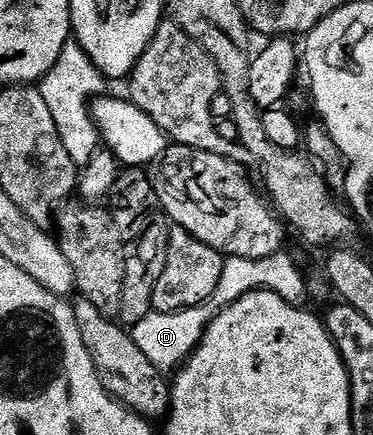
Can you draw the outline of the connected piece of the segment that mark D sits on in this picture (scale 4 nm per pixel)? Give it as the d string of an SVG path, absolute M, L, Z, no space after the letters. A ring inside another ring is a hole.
M282 251L267 259L228 258L223 267L223 275L219 279L219 287L215 287L215 295L210 301L174 313L151 312L143 319L139 319L139 323L131 326L131 336L139 346L139 351L143 351L143 355L147 355L151 363L155 363L160 373L169 375L180 369L185 358L196 349L198 341L205 334L206 327L213 322L213 318L243 295L256 289L270 289L271 292L278 293L287 303L298 307L304 306L305 300L310 300L311 297L307 277L297 270L296 263L287 254L288 252Z

